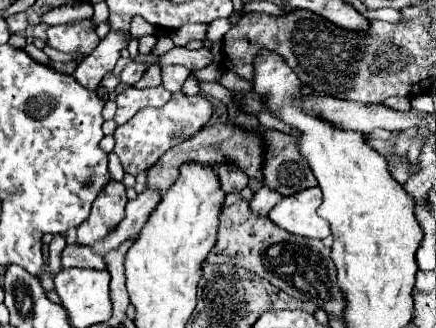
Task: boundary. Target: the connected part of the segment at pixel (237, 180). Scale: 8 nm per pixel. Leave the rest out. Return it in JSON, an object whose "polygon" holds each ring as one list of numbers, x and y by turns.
{"polygon":[[221,162,221,166,219,166,219,182,221,182,221,190,225,190,225,194,233,194,233,192,243,192,247,188,249,180,233,164]]}

